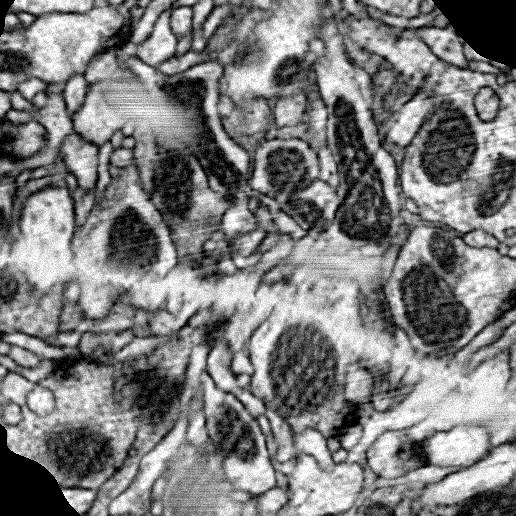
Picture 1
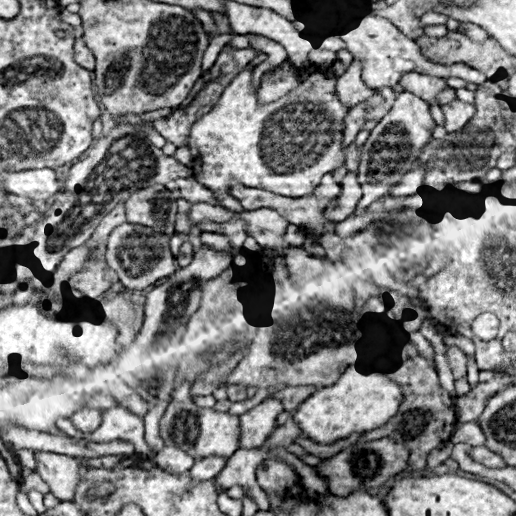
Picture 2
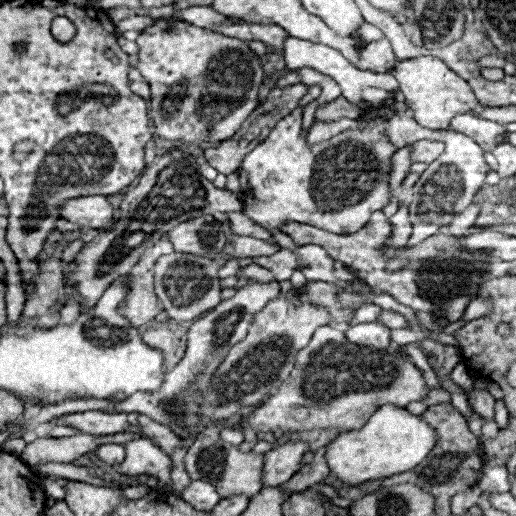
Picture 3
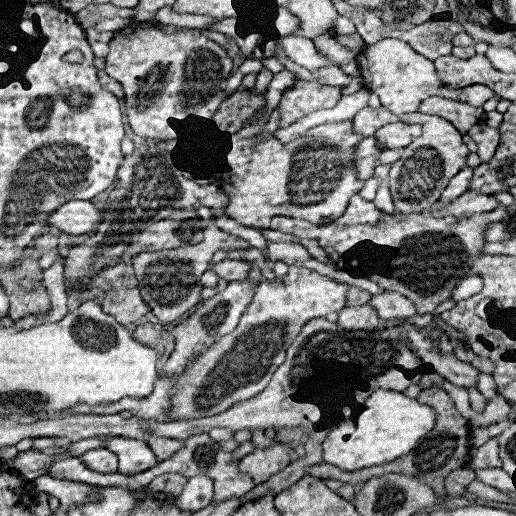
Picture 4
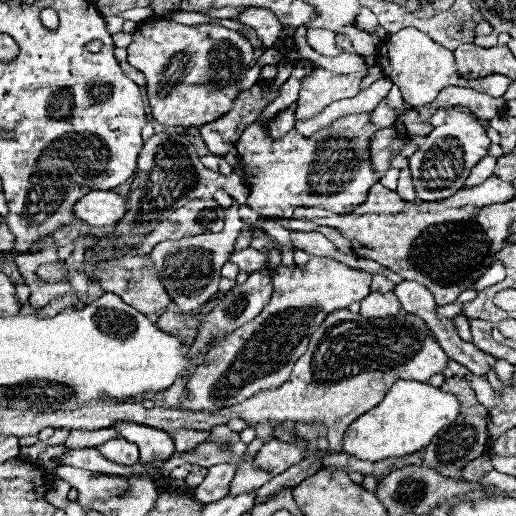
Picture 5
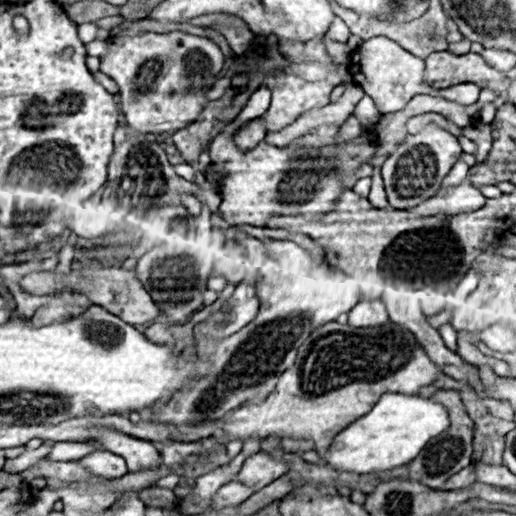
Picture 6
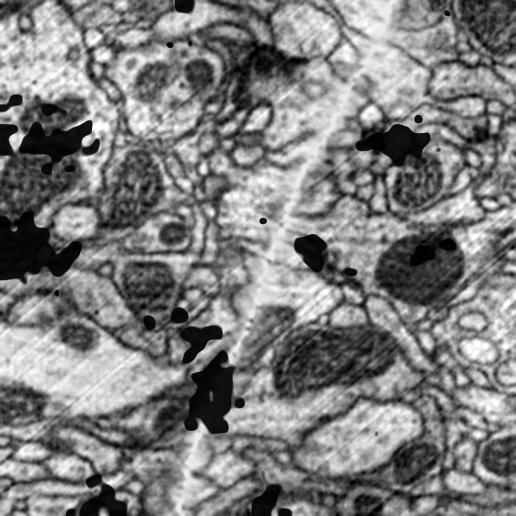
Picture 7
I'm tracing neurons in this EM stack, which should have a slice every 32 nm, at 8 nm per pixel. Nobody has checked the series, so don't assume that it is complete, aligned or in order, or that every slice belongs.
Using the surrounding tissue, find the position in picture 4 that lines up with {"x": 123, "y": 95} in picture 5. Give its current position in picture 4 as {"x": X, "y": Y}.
{"x": 102, "y": 105}

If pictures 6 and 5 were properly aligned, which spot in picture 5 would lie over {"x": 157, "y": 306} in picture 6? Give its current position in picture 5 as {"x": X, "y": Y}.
{"x": 170, "y": 294}

